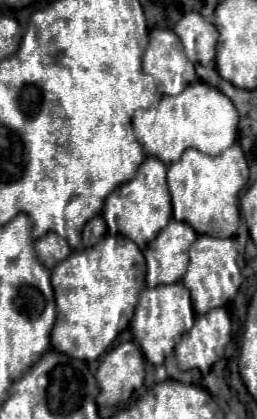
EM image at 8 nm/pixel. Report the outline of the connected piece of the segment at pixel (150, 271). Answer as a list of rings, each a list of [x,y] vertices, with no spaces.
[[[172,219],[160,235],[148,243],[144,253],[146,285],[156,287],[180,281],[188,267],[188,247],[196,237],[196,231],[188,223]]]

